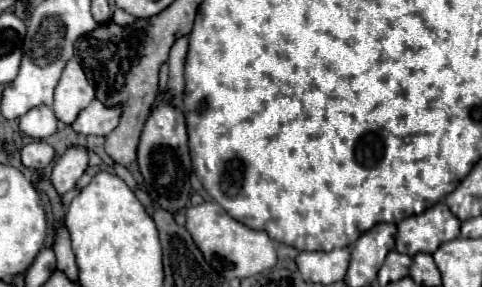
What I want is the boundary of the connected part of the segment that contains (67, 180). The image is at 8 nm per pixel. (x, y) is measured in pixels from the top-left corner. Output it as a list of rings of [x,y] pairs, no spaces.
[[[70,145],[52,167],[52,183],[60,195],[74,189],[76,181],[88,167],[88,151],[82,145]]]

